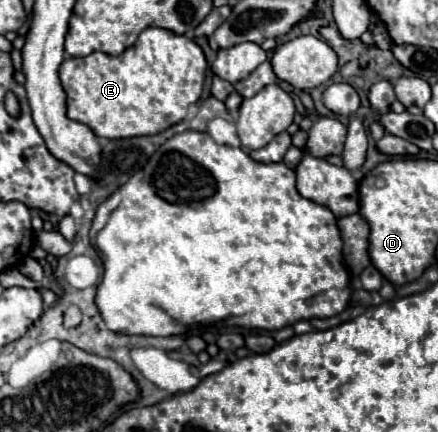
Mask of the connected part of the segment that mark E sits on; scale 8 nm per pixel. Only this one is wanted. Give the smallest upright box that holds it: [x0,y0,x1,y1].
[59,28,207,140]

